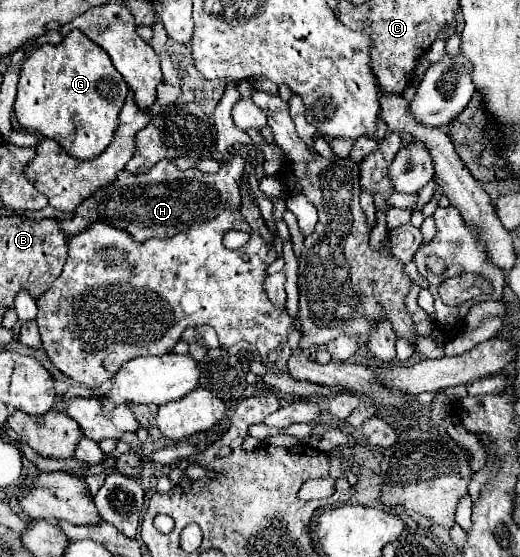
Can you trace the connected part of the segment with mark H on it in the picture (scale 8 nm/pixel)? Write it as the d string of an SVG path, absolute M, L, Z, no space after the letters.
M228 81L224 97L220 99L213 119L218 131L218 151L224 155L220 161L220 171L210 175L204 171L180 171L172 161L158 161L148 173L132 175L128 171L120 171L116 183L96 191L88 201L84 201L78 209L74 219L60 221L60 229L72 237L84 231L92 221L106 221L118 229L128 231L136 241L146 241L152 237L172 237L178 231L188 229L192 223L210 221L210 211L220 211L222 205L232 205L234 209L240 207L240 189L238 181L242 177L242 169L246 161L240 155L230 155L234 143L250 143L250 137L236 129L232 123L232 107L240 101L236 91L236 83Z

